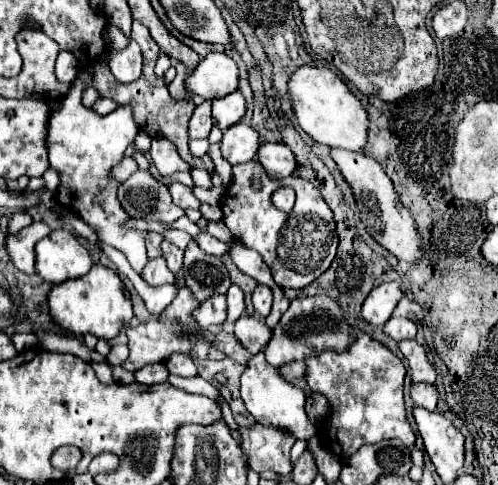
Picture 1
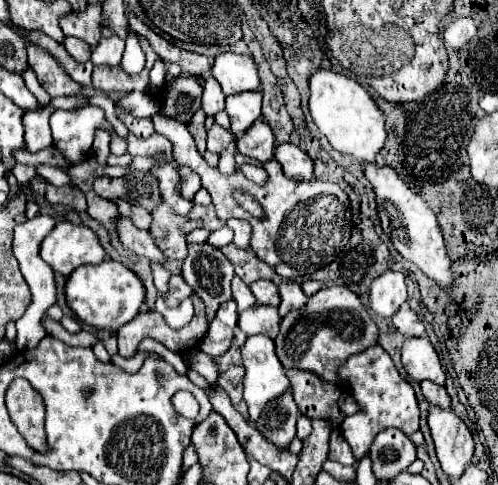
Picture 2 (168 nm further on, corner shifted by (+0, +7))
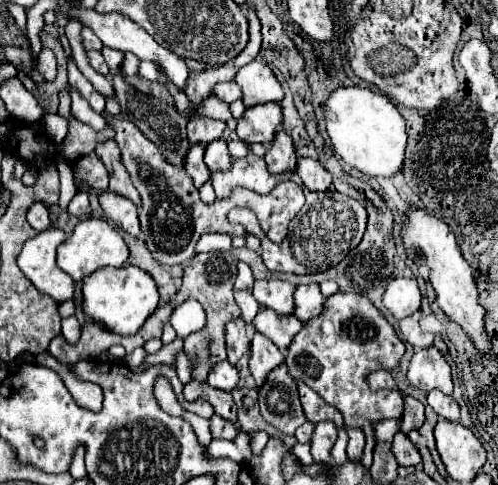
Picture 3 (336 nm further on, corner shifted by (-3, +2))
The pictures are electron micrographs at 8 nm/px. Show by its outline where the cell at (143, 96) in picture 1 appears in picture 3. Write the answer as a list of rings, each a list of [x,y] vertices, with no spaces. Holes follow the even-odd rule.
[[[215,139],[207,145],[207,167],[213,171],[227,171],[233,159],[229,155],[227,143],[223,139]]]

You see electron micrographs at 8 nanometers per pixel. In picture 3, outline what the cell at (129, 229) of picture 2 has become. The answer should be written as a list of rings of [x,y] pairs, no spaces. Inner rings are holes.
[[[105,189],[105,191],[99,191],[99,203],[101,203],[105,215],[107,215],[111,221],[115,221],[123,231],[131,233],[133,237],[139,235],[137,207],[135,207],[129,199],[121,197],[121,195],[115,193],[115,191]]]

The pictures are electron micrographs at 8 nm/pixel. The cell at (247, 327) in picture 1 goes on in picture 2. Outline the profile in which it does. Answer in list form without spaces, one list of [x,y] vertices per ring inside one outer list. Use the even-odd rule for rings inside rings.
[[[254,306],[254,308],[240,312],[238,316],[238,328],[246,336],[266,334],[268,338],[276,338],[278,324],[280,324],[280,316],[276,308],[272,306]]]

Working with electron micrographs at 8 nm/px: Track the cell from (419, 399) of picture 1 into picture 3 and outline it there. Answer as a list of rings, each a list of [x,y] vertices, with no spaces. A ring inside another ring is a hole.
[[[433,389],[427,395],[427,403],[431,405],[431,409],[439,417],[443,417],[447,421],[459,421],[459,405],[457,405],[457,401],[451,395],[445,395],[439,389]]]

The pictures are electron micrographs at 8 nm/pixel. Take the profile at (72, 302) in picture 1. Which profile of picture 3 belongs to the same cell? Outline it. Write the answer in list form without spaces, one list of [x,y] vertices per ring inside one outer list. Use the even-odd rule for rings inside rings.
[[[125,265],[119,269],[99,269],[83,279],[83,311],[103,327],[119,335],[135,335],[147,317],[159,305],[159,291],[153,277],[135,267]]]

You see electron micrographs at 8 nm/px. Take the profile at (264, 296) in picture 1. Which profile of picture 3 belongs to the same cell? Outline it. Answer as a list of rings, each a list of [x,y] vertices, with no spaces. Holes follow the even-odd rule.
[[[255,281],[253,295],[261,307],[269,307],[279,315],[291,315],[295,309],[295,289],[289,281]]]

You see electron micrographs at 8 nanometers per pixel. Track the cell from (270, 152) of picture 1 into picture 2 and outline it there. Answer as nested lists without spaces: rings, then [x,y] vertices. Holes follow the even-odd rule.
[[[280,144],[276,148],[276,156],[274,158],[282,164],[284,176],[288,176],[292,180],[310,180],[312,178],[314,162],[296,144]]]

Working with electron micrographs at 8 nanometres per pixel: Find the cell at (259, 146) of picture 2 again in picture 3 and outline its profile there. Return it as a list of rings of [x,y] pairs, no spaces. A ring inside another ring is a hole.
[[[279,129],[279,133],[275,133],[275,141],[271,143],[271,149],[265,155],[267,167],[271,169],[271,173],[293,173],[297,167],[297,155],[295,155],[295,147],[293,147],[293,139]]]

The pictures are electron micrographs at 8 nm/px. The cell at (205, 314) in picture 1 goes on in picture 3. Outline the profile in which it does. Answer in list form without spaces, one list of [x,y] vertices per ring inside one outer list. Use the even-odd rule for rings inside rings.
[[[239,317],[231,323],[227,323],[227,361],[235,365],[245,353],[249,353],[251,343],[247,337],[245,321]]]

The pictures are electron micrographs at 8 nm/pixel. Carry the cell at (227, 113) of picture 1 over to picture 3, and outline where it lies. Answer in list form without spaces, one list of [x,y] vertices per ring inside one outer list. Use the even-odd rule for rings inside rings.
[[[279,103],[271,105],[257,105],[255,109],[247,109],[243,117],[237,121],[237,135],[243,129],[243,137],[239,137],[245,143],[271,143],[275,137],[277,127],[283,123],[283,113]]]

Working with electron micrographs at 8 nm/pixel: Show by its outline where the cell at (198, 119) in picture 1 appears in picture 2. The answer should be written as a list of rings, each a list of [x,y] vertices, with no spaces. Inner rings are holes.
[[[208,78],[204,84],[204,92],[202,92],[202,110],[206,116],[214,116],[220,110],[224,110],[224,94],[220,90],[220,86],[216,84],[216,80]]]

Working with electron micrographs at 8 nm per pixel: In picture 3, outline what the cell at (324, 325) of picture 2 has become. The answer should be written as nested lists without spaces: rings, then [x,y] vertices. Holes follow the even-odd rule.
[[[335,293],[325,299],[325,309],[319,317],[305,323],[291,343],[285,363],[289,365],[291,377],[307,383],[315,389],[329,405],[337,407],[343,415],[345,427],[359,427],[367,437],[367,445],[361,463],[369,469],[373,463],[375,433],[373,425],[381,419],[393,419],[403,415],[403,395],[399,389],[371,391],[367,377],[373,371],[393,371],[399,367],[405,355],[405,343],[397,337],[391,323],[383,317],[375,305],[359,293]]]

